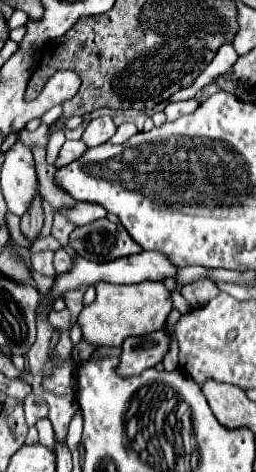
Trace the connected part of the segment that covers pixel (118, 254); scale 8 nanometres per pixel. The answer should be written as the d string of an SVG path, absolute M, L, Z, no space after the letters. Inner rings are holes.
M107 218L87 226L77 226L69 236L69 246L79 256L93 262L109 262L141 252L141 246L127 234L127 230Z

